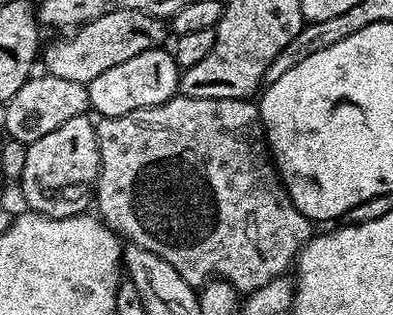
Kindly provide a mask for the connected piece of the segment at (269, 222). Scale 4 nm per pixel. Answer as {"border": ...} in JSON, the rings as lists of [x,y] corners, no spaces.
{"border":[[[177,94],[173,99],[163,102],[159,106],[131,110],[131,114],[122,116],[106,116],[98,119],[95,127],[97,145],[101,155],[101,166],[95,185],[95,208],[97,204],[98,210],[96,209],[96,211],[99,213],[100,219],[104,220],[117,233],[118,237],[124,238],[130,244],[137,244],[143,250],[151,250],[151,254],[159,254],[159,258],[163,258],[163,262],[171,262],[171,266],[175,266],[175,270],[179,270],[179,278],[183,278],[183,282],[187,282],[195,290],[208,284],[214,278],[226,280],[241,294],[259,290],[259,286],[267,286],[267,282],[271,282],[276,276],[286,275],[301,253],[301,248],[311,238],[311,231],[309,232],[311,222],[297,209],[295,202],[291,202],[289,192],[277,174],[277,166],[273,162],[265,138],[265,127],[261,124],[261,109],[252,99],[212,100],[211,98],[191,98]]]}

